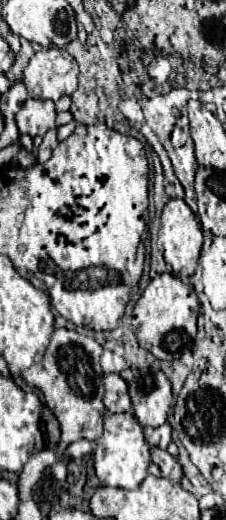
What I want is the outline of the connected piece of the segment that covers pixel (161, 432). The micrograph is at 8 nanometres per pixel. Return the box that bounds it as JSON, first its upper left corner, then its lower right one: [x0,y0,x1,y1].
[148,424,170,450]

